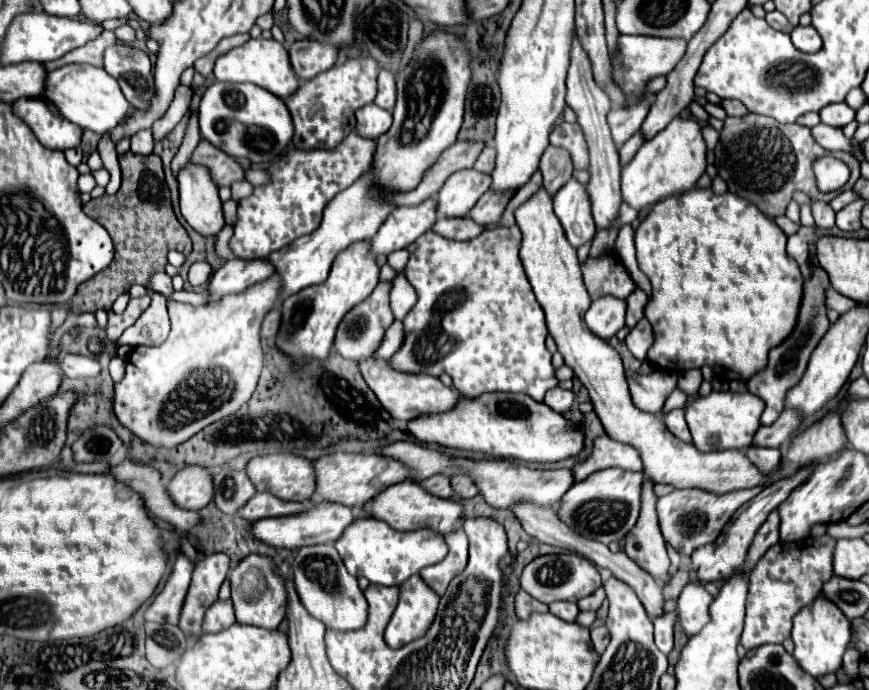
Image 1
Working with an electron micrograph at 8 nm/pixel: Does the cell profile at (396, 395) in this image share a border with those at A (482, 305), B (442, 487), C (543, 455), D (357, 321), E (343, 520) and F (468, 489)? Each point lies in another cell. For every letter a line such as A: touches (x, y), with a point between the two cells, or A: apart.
A: touches (408, 371)
B: apart
C: touches (433, 412)
D: touches (366, 359)
E: apart
F: apart

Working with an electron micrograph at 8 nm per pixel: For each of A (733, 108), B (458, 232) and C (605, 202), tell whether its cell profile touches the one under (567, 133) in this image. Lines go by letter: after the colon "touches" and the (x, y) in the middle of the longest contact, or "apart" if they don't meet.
A: apart
B: apart
C: touches (586, 142)

